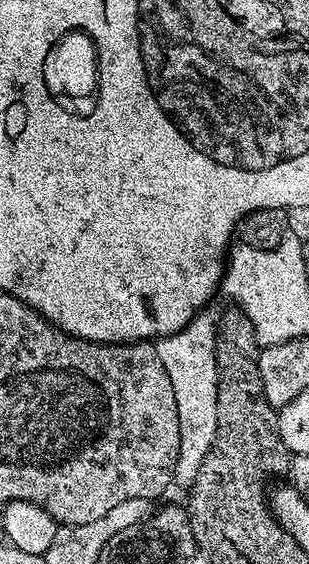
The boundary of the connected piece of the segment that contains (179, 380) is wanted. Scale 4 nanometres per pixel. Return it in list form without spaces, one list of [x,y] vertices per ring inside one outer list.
[[[203,311],[186,324],[180,332],[157,338],[154,350],[172,379],[172,391],[176,391],[176,411],[180,415],[180,439],[178,466],[174,469],[177,484],[189,487],[194,484],[198,467],[216,439],[216,403],[218,402],[218,363],[214,343],[216,317]]]

